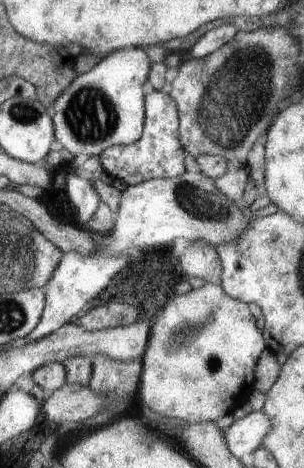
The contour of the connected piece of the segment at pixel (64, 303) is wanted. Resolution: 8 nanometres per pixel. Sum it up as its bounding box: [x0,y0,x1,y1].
[26,173,256,343]

